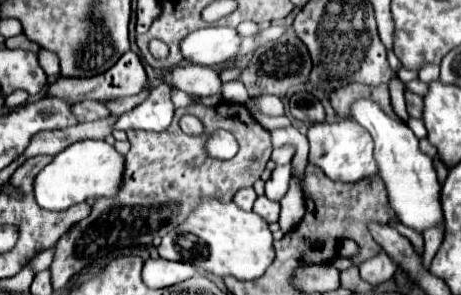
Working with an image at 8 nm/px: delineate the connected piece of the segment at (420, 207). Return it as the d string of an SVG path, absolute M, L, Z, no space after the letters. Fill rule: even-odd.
M358 98L350 106L348 116L354 122L358 122L360 126L364 126L374 138L374 144L376 144L374 158L378 162L380 176L386 182L390 206L398 214L400 222L418 232L422 232L424 228L430 228L430 226L444 226L442 208L440 208L440 184L436 178L436 170L434 170L432 158L420 150L418 138L414 136L414 132L404 122L388 116L370 98Z

